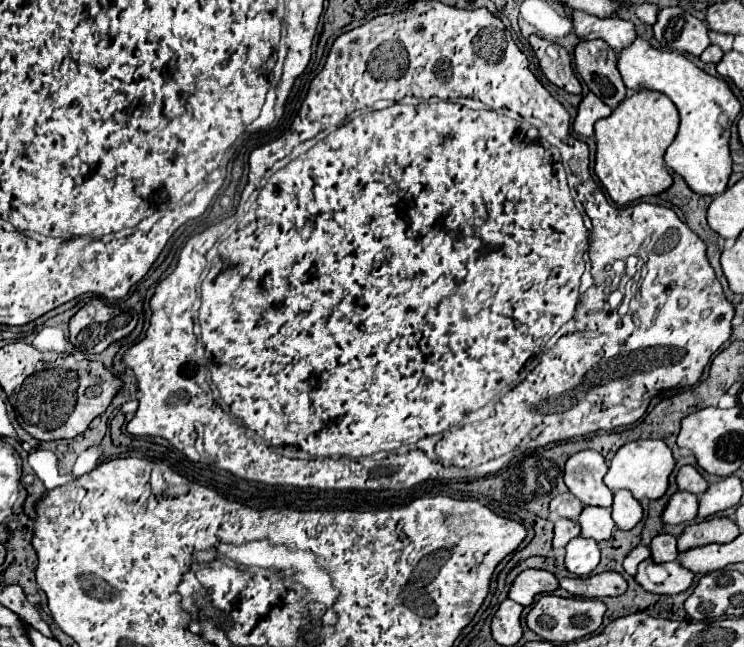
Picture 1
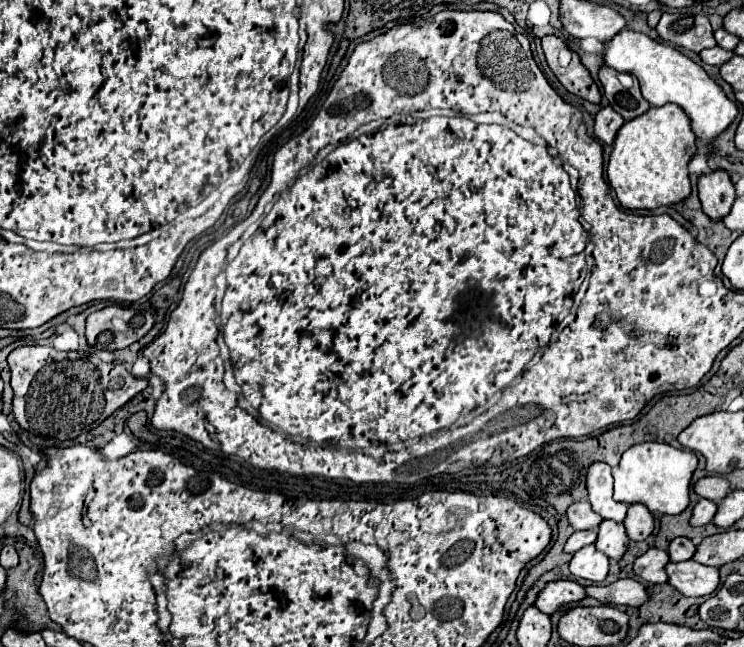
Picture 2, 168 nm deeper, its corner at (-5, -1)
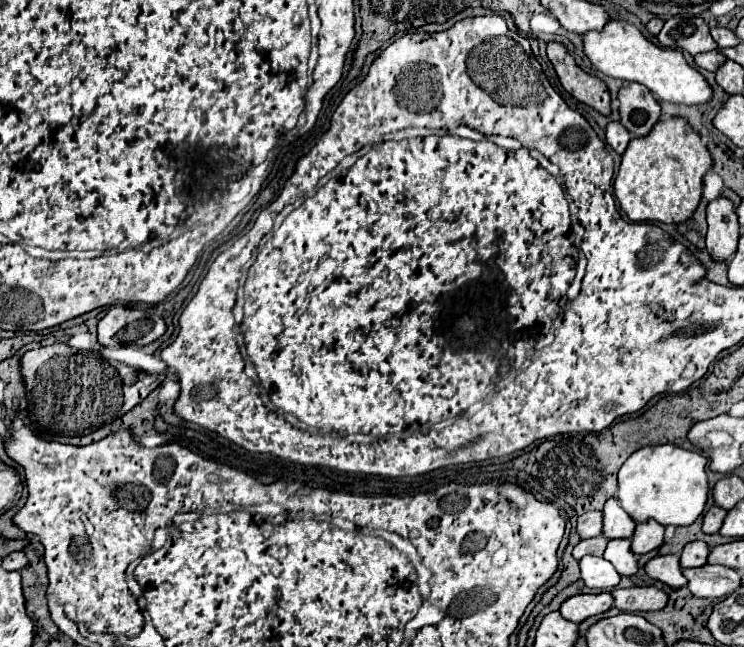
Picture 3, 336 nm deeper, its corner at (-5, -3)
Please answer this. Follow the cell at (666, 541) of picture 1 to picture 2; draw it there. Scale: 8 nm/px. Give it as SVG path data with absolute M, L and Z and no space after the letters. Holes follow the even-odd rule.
M676 537L668 545L668 555L670 555L670 561L674 561L674 563L688 561L694 555L694 551L696 551L694 543L686 537Z

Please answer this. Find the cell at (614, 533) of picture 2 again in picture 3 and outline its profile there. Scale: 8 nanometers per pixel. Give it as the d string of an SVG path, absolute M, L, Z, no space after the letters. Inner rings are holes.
M614 539L608 543L604 559L610 561L614 565L614 569L620 575L632 577L638 573L638 561L634 557L634 553L630 551L630 541L628 539Z

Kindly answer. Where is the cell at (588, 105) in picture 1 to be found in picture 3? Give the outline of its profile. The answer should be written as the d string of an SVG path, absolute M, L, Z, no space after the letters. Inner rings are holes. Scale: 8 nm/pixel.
M608 123L608 129L606 129L606 143L618 153L622 155L630 143L632 135L626 131L626 127L622 123Z

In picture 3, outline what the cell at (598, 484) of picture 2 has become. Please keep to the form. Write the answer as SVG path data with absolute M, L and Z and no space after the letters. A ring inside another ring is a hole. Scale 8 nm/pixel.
M608 499L604 505L604 531L606 539L632 539L636 523L622 511L616 499Z

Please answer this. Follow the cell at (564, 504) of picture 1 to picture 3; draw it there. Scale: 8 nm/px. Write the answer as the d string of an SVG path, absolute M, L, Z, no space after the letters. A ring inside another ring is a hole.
M588 511L578 517L578 535L582 539L592 539L602 533L602 513L600 511Z

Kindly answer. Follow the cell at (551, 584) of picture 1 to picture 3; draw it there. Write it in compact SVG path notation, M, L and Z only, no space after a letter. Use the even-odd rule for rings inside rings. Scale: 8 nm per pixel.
M598 593L598 595L574 595L568 601L562 603L562 617L566 615L568 621L582 623L592 615L606 613L614 605L614 599L610 593Z

